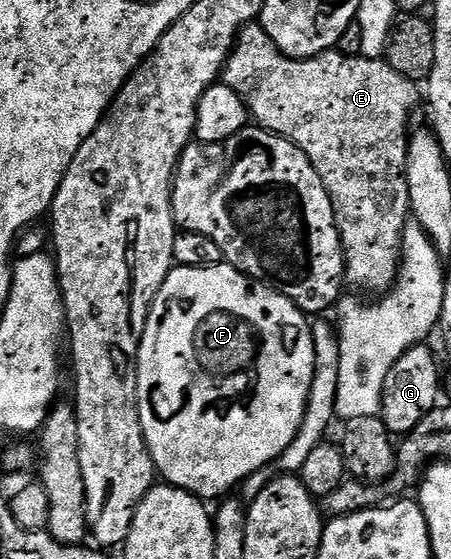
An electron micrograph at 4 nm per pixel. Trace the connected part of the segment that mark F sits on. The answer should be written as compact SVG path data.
M223 262L211 268L170 269L168 278L160 286L144 326L144 334L138 351L138 409L140 426L144 430L146 447L159 477L167 485L183 488L203 502L217 501L225 497L229 488L237 489L254 471L273 462L292 445L297 432L304 422L306 403L310 400L314 371L316 370L316 350L313 344L311 321L287 296L260 280L251 280L238 269Z

